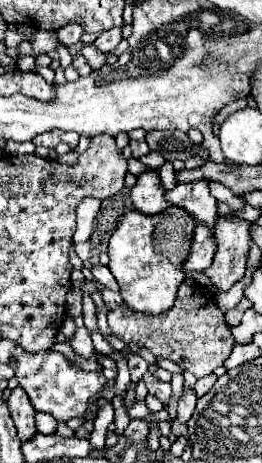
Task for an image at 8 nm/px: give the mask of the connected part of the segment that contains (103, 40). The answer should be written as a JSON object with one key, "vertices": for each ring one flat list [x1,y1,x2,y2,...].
{"vertices":[[112,28,112,30,106,30,106,32,102,32,98,38,96,38,96,48,100,50,100,52,104,52,104,54,108,54,108,52,114,52,116,50,116,46,120,44,120,40,122,40,122,30,120,28]]}

